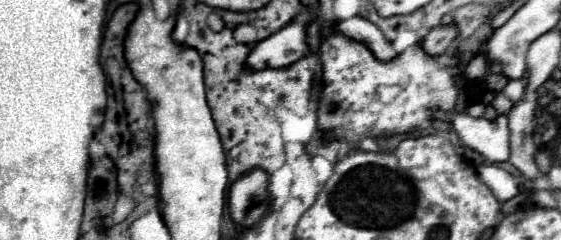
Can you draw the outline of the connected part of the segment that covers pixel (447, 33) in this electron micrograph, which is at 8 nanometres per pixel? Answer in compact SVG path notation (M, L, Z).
M441 24L441 26L435 26L423 40L421 40L421 46L425 48L427 54L435 56L435 54L443 54L451 44L453 40L457 38L459 34L459 28L455 24Z

